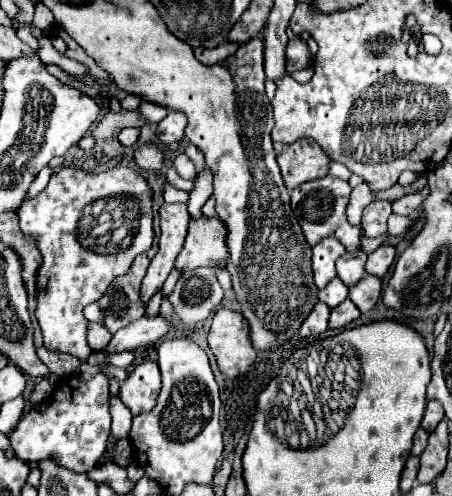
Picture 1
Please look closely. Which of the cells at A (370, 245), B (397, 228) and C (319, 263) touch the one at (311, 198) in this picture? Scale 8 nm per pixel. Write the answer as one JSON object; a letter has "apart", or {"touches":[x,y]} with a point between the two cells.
{"A":{"touches":[360,241]},"B":"apart","C":{"touches":[333,238]}}

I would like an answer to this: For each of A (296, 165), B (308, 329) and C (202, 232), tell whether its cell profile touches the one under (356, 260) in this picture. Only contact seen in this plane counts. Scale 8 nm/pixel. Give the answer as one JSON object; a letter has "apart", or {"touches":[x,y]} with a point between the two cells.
{"A":"apart","B":"apart","C":"apart"}

